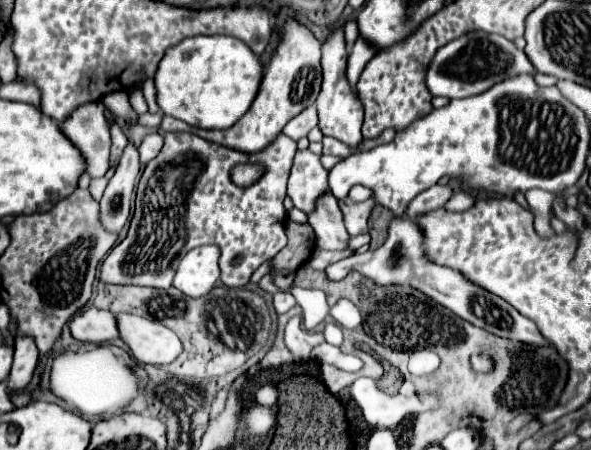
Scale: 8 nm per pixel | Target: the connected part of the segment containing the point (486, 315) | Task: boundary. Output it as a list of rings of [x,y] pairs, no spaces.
[[[395,217],[389,229],[391,229],[391,233],[381,247],[377,247],[375,251],[367,251],[367,253],[353,253],[347,259],[331,263],[327,267],[327,277],[329,279],[343,279],[349,271],[359,269],[359,273],[363,277],[371,279],[379,287],[387,287],[387,285],[413,287],[413,289],[421,291],[423,295],[427,295],[429,299],[433,299],[435,303],[449,309],[451,313],[455,313],[457,317],[469,321],[475,327],[491,331],[499,337],[505,337],[511,341],[521,341],[521,343],[531,343],[531,345],[545,345],[547,343],[541,337],[537,325],[533,325],[531,319],[523,317],[517,309],[513,309],[501,297],[475,285],[463,273],[429,261],[425,247],[423,247],[423,231],[417,225],[417,221],[401,221]]]

